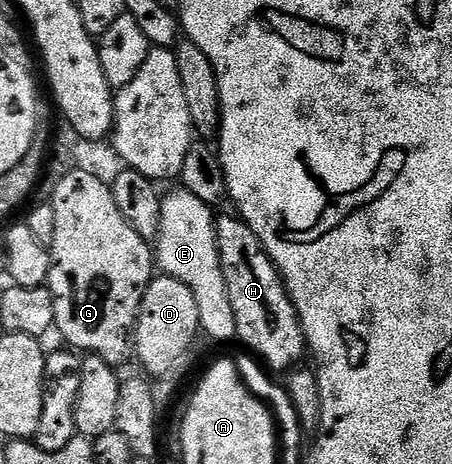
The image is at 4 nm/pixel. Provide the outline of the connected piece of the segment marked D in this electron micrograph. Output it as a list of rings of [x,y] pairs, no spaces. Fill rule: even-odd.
[[[160,274],[152,278],[143,294],[139,306],[139,318],[135,321],[133,332],[133,355],[144,367],[148,376],[154,377],[165,373],[169,365],[180,362],[183,354],[195,343],[195,338],[200,338],[199,318],[197,317],[197,300],[193,293],[181,281],[170,279],[169,276]]]

